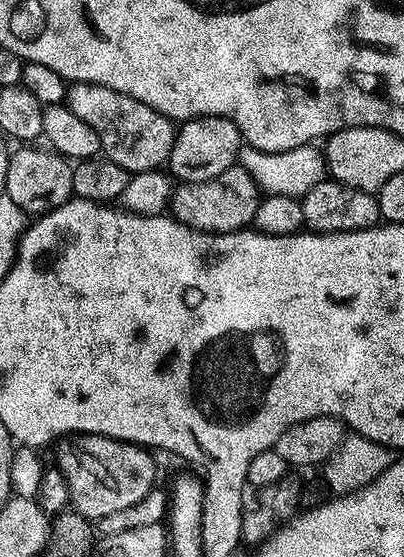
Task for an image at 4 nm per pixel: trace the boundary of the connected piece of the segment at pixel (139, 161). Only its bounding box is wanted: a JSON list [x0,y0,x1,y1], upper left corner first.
[67,82,175,175]

